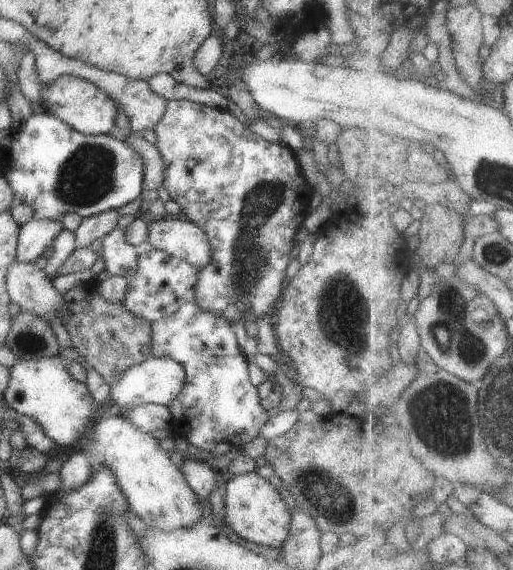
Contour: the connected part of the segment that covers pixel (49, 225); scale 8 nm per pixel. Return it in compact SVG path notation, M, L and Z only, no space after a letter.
M31 219L20 226L19 241L16 251L17 263L35 263L55 243L57 235L63 231L62 221Z

